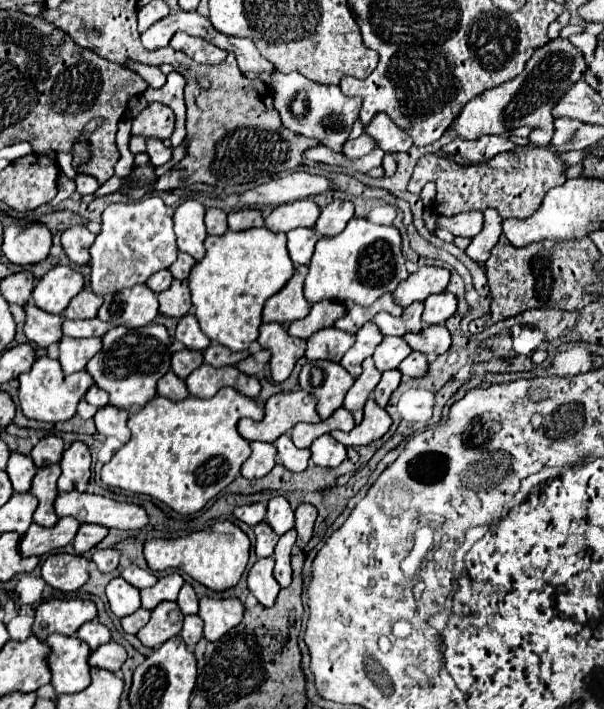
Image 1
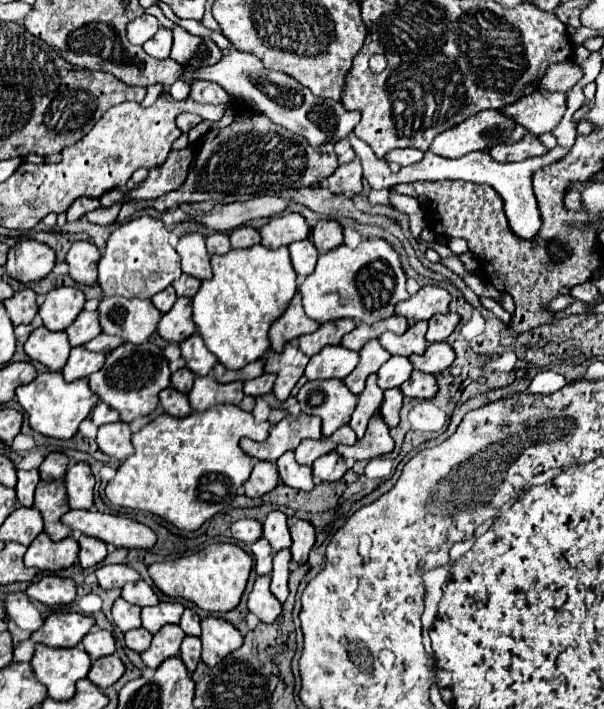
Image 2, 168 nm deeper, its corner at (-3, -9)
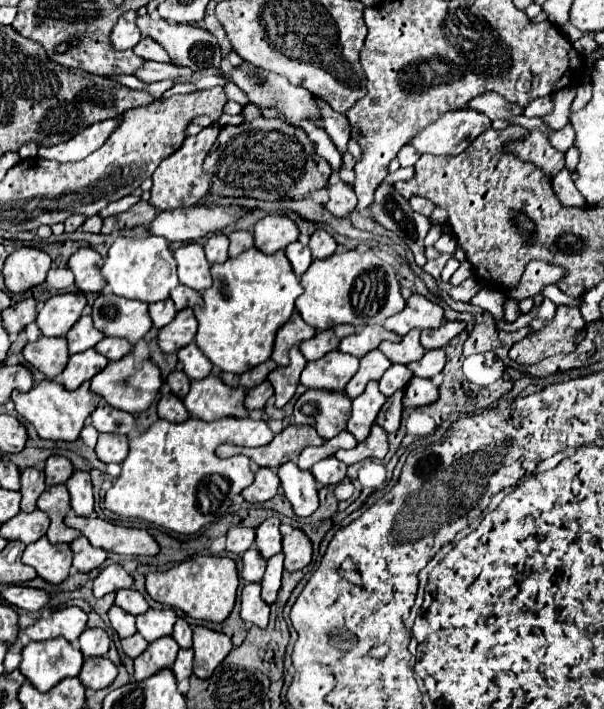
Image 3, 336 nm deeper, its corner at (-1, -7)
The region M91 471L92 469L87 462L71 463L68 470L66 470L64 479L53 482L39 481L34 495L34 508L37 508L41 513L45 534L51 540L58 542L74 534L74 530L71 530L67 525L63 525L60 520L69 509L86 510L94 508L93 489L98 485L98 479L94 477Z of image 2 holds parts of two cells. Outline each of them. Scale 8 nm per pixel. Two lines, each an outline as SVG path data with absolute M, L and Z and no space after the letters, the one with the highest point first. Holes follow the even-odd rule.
M87 462L71 463L66 470L64 483L70 509L94 508L94 487L98 479L92 474L92 469Z
M64 479L39 481L34 495L34 508L41 513L45 534L51 540L58 542L74 534L74 530L63 525L60 520L70 509Z

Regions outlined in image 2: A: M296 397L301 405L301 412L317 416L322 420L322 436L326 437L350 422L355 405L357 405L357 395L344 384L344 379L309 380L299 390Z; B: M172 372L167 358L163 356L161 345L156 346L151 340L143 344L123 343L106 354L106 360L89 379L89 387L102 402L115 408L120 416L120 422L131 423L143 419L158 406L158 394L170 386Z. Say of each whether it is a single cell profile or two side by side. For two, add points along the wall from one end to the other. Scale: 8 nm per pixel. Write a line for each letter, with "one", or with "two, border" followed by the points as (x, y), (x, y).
A: one
B: one

